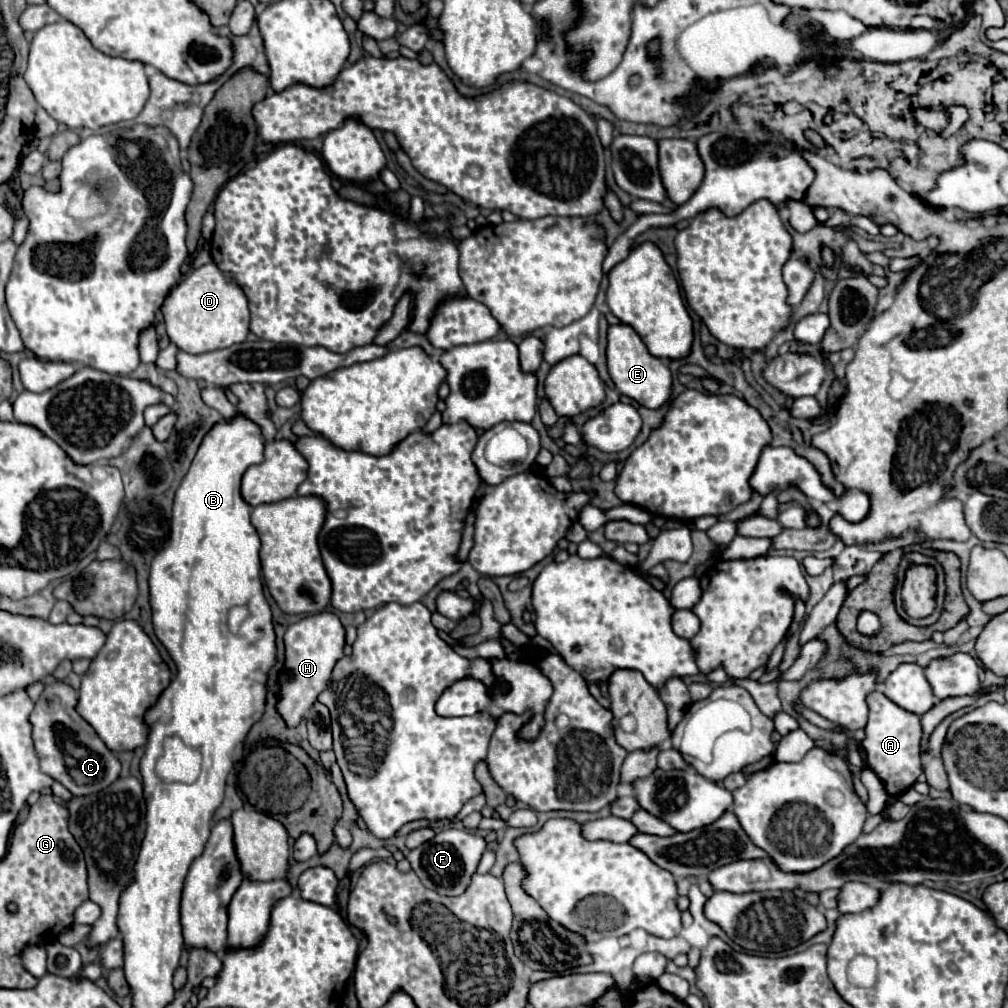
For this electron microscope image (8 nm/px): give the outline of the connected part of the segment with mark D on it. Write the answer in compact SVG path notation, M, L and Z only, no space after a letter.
M214 262L184 276L184 280L180 280L180 284L164 300L162 312L170 342L188 354L230 348L232 344L244 342L248 336L248 300L242 288Z

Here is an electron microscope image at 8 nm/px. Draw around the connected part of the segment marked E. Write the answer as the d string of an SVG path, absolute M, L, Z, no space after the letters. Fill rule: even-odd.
M626 324L610 326L608 330L608 372L616 390L646 408L660 408L672 394L672 372L668 364L648 352L642 338Z

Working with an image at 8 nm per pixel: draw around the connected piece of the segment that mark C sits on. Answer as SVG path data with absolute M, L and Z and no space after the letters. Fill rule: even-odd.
M64 682L48 684L34 704L30 722L36 754L40 758L40 770L60 782L74 796L86 796L108 788L120 776L122 764L98 738L94 728L82 716L78 716L76 702L78 692L72 686Z

